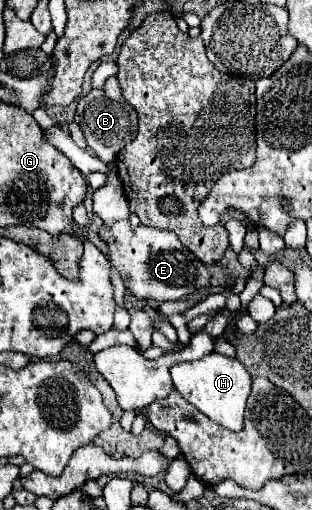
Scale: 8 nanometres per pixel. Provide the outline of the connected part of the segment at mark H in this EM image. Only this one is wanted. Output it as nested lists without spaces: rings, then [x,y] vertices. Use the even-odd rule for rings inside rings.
[[[210,353],[192,363],[176,363],[170,373],[176,389],[184,389],[184,399],[196,409],[200,409],[208,419],[220,423],[230,431],[242,429],[242,417],[246,399],[250,395],[252,377],[238,359],[230,359],[220,353]]]

